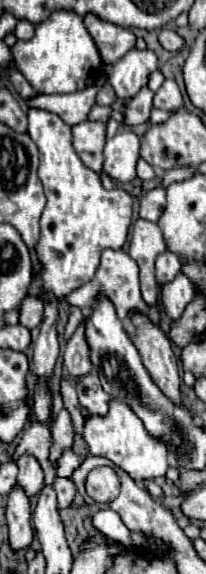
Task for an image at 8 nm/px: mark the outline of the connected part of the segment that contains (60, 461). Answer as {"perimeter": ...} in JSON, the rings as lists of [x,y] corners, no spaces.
{"perimeter":[[[66,449],[56,459],[56,475],[58,477],[66,477],[66,479],[72,479],[72,473],[80,467],[80,463],[82,463],[82,459],[72,449]]]}

